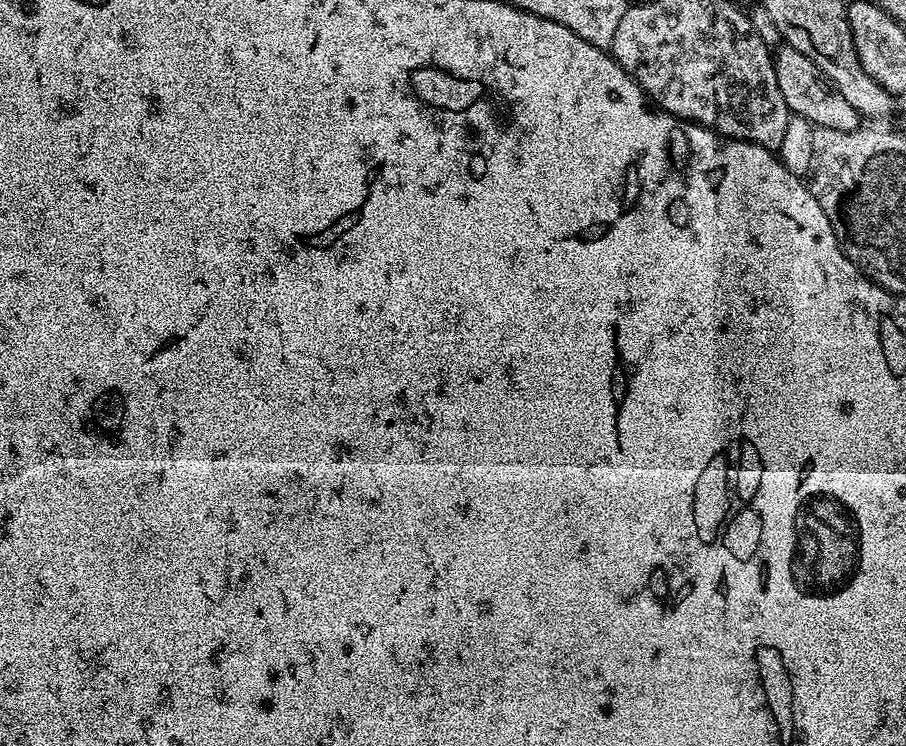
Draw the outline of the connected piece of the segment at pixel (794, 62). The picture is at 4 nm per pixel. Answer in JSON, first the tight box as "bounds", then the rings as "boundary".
{"bounds":[774,46,862,130],"boundary":[[[781,46],[774,52],[774,70],[778,78],[778,90],[782,90],[782,98],[786,98],[786,106],[793,116],[801,116],[810,121],[814,126],[822,128],[833,128],[834,130],[854,130],[861,127],[862,117],[842,94],[832,86],[832,81],[828,80],[806,58],[806,54],[798,54],[798,50]]]}

